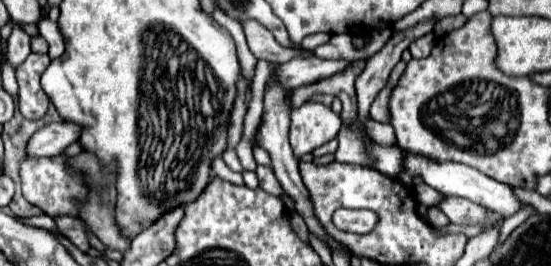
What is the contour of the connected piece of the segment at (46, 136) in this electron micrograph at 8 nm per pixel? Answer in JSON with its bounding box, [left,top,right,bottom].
[26,121,80,157]

